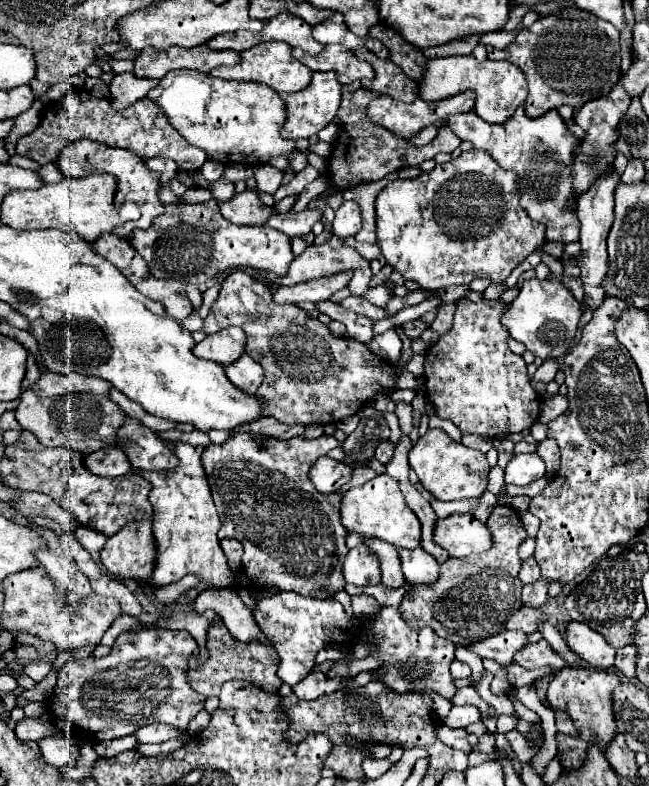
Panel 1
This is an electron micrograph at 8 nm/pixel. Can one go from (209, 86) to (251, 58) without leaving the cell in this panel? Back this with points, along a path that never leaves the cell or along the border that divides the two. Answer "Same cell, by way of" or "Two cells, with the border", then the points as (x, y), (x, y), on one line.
Two cells, with the border (210, 74), (212, 77), (219, 77), (227, 80), (263, 83), (263, 86), (271, 87), (272, 89), (274, 89), (274, 91), (277, 91), (280, 94)

